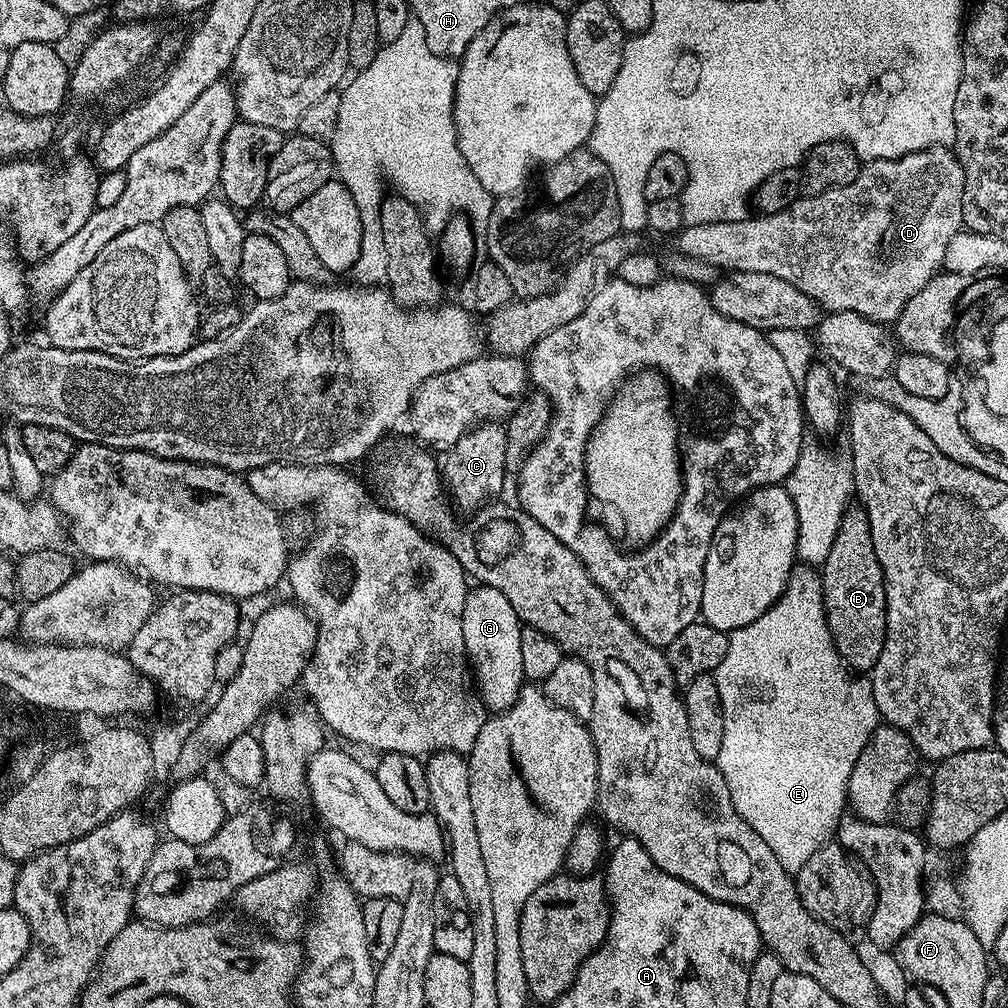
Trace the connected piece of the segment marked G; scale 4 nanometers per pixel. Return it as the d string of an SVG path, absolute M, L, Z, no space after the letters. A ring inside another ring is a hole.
M481 584L469 587L462 606L462 638L480 701L489 713L505 712L525 687L522 670L522 625L510 598L502 590Z

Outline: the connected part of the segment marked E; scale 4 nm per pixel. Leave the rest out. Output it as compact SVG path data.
M793 567L782 594L776 599L774 606L770 606L770 610L762 614L762 618L750 622L750 626L742 626L728 633L726 658L722 658L722 662L714 673L718 682L718 698L722 702L722 718L724 719L722 750L718 750L718 758L714 763L719 768L722 778L726 778L726 786L730 786L730 798L734 802L734 810L738 810L743 820L756 831L758 838L762 838L762 842L766 842L766 846L774 850L774 858L782 862L784 869L793 874L802 870L806 862L810 862L810 854L814 854L814 850L833 843L836 828L840 825L840 817L846 812L848 779L862 750L868 744L868 739L874 734L874 730L882 720L878 706L874 702L871 679L860 674L853 675L832 641L824 613L824 588L820 584L820 572L817 569L800 567Z

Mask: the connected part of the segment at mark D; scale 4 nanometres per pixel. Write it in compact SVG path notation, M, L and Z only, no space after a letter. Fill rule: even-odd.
M944 146L926 148L897 160L865 163L850 186L826 190L817 196L801 195L786 210L734 222L689 224L678 236L680 252L688 260L711 264L729 273L774 274L774 278L783 278L802 290L825 313L853 312L888 326L902 314L906 302L941 271L951 239L964 228L963 189L964 175L955 151Z

